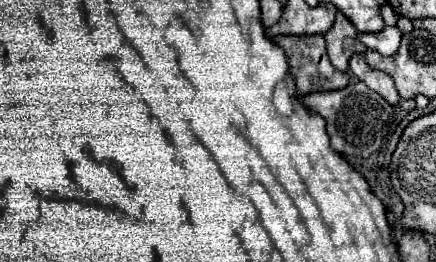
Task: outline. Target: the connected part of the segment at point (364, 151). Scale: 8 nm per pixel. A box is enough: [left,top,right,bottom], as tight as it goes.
[302,83,394,157]

